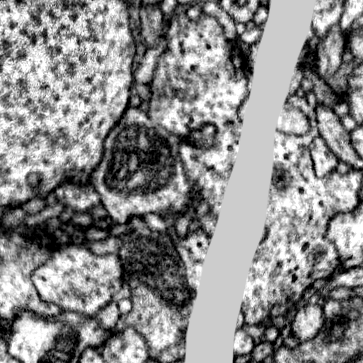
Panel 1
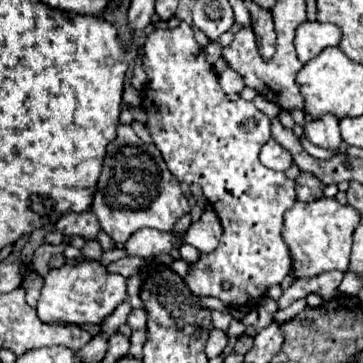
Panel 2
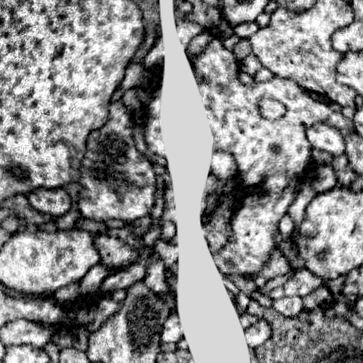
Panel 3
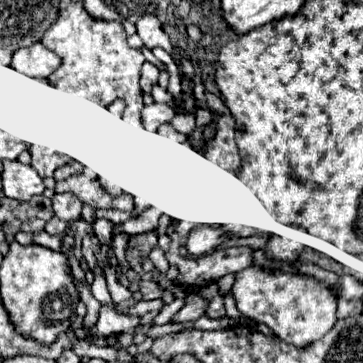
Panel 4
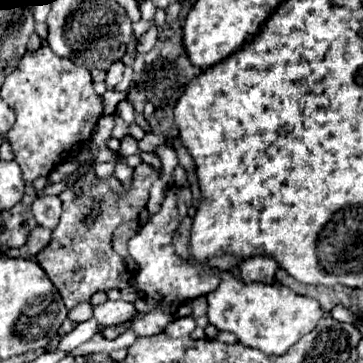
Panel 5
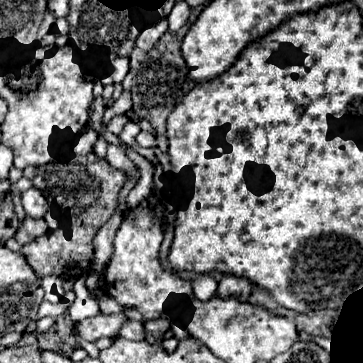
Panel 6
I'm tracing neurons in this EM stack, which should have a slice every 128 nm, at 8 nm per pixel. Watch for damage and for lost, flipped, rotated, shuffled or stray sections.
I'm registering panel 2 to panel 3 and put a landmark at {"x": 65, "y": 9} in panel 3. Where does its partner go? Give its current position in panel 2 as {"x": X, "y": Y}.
{"x": 61, "y": 42}

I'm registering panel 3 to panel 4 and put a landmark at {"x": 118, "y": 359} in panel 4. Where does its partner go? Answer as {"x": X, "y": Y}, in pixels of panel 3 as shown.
{"x": 247, "y": 297}

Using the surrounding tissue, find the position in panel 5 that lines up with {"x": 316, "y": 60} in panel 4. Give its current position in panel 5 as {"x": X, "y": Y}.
{"x": 282, "y": 94}

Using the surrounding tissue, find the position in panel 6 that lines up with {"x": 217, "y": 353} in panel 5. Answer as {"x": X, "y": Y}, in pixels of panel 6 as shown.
{"x": 187, "y": 360}

